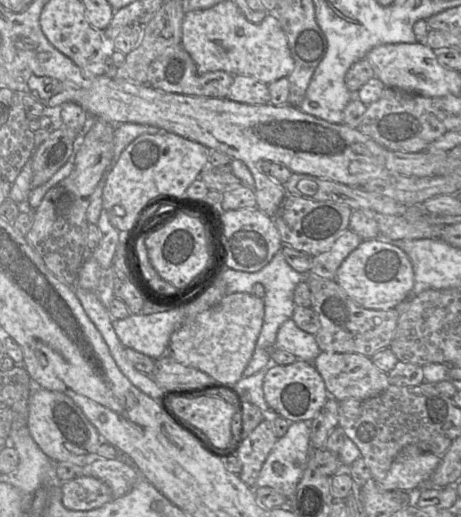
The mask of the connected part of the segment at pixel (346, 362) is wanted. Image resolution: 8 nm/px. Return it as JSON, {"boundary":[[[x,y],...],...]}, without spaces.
{"boundary":[[[321,351],[313,365],[322,376],[329,396],[337,401],[349,398],[366,400],[381,394],[390,386],[387,373],[380,370],[369,357],[359,353]]]}

